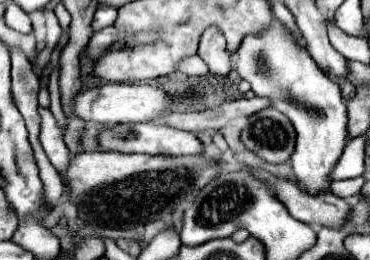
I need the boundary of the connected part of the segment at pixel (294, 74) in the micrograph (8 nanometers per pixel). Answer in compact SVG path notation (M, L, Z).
M274 22L262 36L246 36L234 54L234 68L242 80L250 82L256 96L268 98L272 108L286 114L296 132L296 150L290 158L294 178L306 192L328 192L330 172L340 160L348 142L348 110L346 100L336 82L312 60L306 48L298 46L294 34L280 22Z

